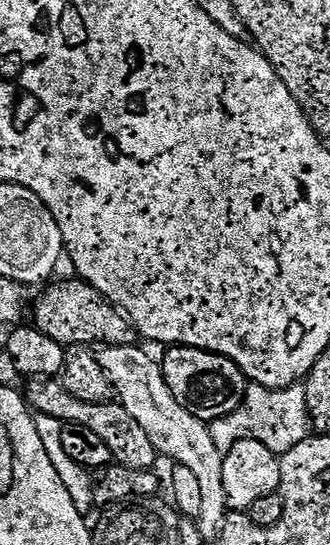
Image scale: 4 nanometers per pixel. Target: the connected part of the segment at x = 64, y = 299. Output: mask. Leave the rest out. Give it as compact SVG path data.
M52 281L46 287L48 290L36 302L34 299L33 325L36 330L45 332L45 336L57 340L64 348L77 345L91 346L92 344L133 346L140 341L139 331L132 326L127 315L118 306L108 302L104 294L97 292L97 288L93 288L88 282L74 281Z

